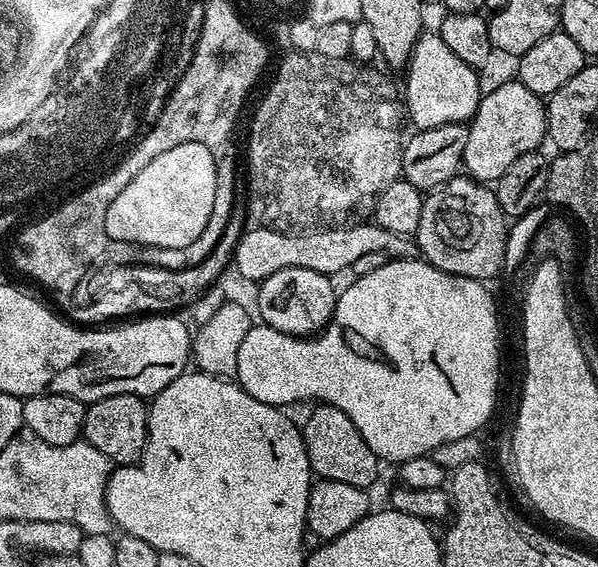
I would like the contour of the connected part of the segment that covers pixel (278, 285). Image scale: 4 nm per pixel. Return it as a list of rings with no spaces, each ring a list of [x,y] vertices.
[[[286,267],[282,271],[274,271],[274,275],[259,282],[257,288],[260,289],[256,293],[256,309],[260,312],[259,320],[278,331],[289,333],[294,338],[311,337],[319,333],[328,325],[336,306],[338,289],[337,286],[332,286],[332,281],[333,278],[329,274],[310,271],[306,267]]]

